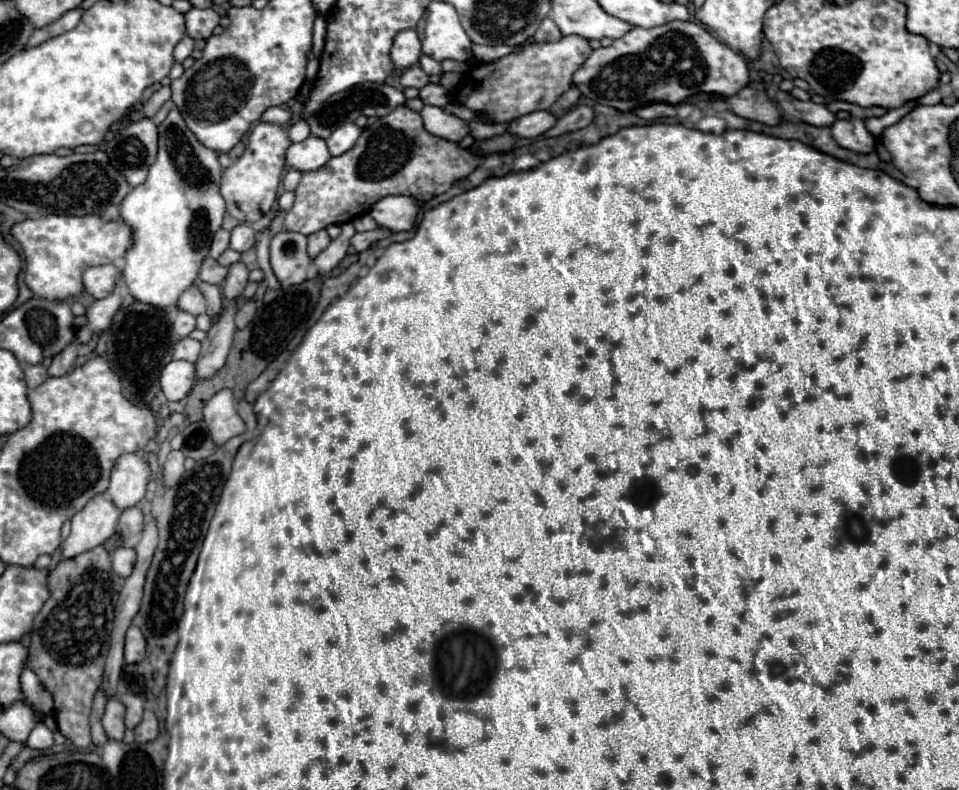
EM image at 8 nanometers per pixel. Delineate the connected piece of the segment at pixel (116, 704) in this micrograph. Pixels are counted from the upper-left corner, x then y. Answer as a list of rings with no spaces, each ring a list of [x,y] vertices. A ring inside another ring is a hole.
[[[114,696],[106,702],[106,712],[102,716],[102,724],[106,730],[106,736],[110,740],[122,740],[124,738],[124,704]]]

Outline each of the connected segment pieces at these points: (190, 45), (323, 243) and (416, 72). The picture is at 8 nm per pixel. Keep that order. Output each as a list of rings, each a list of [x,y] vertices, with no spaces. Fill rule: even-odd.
[[[184,36],[184,38],[176,44],[176,48],[174,48],[174,60],[176,60],[176,62],[186,60],[186,58],[192,54],[192,50],[194,50],[194,40],[192,40],[190,36]]]
[[[318,230],[308,236],[308,256],[316,258],[330,244],[330,236],[326,230]]]
[[[412,66],[412,68],[408,68],[408,70],[404,70],[404,72],[402,72],[400,84],[402,84],[404,88],[408,88],[408,86],[422,88],[422,86],[426,86],[426,84],[428,84],[428,76],[422,72],[422,68],[420,68],[420,66]]]

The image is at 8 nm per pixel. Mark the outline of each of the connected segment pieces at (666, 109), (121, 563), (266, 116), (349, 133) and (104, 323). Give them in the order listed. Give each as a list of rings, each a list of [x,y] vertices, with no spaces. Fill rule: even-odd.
[[[654,102],[636,110],[636,114],[644,120],[656,120],[656,118],[666,118],[666,116],[676,116],[676,108],[664,102]]]
[[[120,546],[112,552],[112,568],[118,576],[122,578],[128,578],[132,574],[132,568],[134,568],[134,562],[136,562],[136,552],[134,548],[128,548],[128,546]]]
[[[268,108],[264,114],[262,114],[262,122],[272,122],[272,124],[284,124],[290,120],[290,112],[288,110],[282,110],[282,108]]]
[[[348,122],[348,124],[342,124],[338,130],[334,130],[334,134],[330,134],[330,138],[326,140],[326,144],[328,144],[328,148],[330,148],[330,154],[332,156],[340,156],[340,154],[344,154],[346,150],[350,150],[352,146],[354,146],[354,142],[358,140],[358,136],[360,136],[360,128],[356,126],[356,124],[352,124],[352,122]]]
[[[116,290],[116,292],[114,292],[112,296],[108,296],[108,298],[96,300],[96,302],[88,308],[88,312],[86,312],[88,324],[76,332],[78,342],[86,344],[86,342],[92,338],[92,334],[96,334],[96,332],[102,334],[102,332],[110,326],[110,320],[112,320],[112,316],[114,316],[114,312],[120,308],[120,302],[122,302],[120,290]]]

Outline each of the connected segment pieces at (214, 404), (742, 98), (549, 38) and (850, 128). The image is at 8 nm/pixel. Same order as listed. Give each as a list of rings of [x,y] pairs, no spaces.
[[[230,388],[214,394],[204,406],[204,422],[212,434],[216,446],[226,444],[230,438],[242,434],[246,430],[242,418],[236,412],[234,396]]]
[[[742,88],[736,96],[726,98],[726,102],[730,104],[730,112],[734,112],[736,116],[748,118],[748,120],[756,120],[762,124],[778,124],[780,122],[780,114],[778,114],[778,106],[774,100],[768,98],[768,94],[764,90],[756,90],[756,88]]]
[[[546,18],[546,20],[542,22],[542,26],[536,30],[534,38],[536,38],[534,42],[554,42],[554,40],[562,38],[562,34],[560,34],[558,26],[556,26],[550,18]]]
[[[846,118],[846,120],[836,120],[832,126],[832,138],[842,146],[848,148],[852,152],[860,152],[860,154],[870,154],[874,152],[876,140],[874,136],[866,130],[864,120],[860,118]]]

